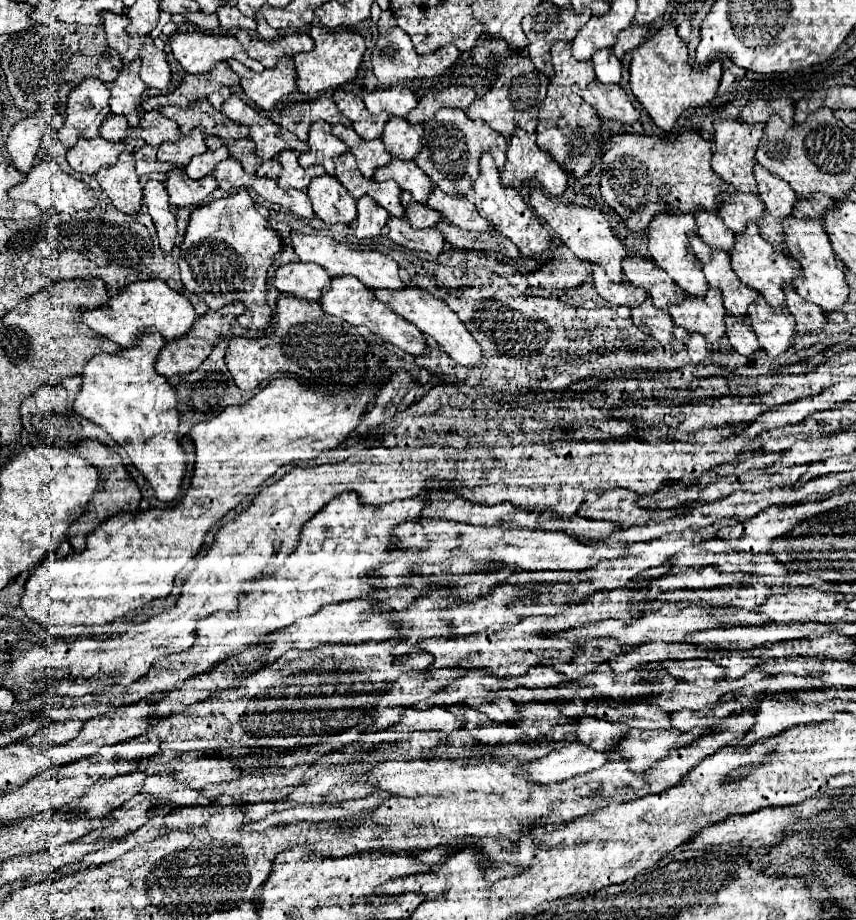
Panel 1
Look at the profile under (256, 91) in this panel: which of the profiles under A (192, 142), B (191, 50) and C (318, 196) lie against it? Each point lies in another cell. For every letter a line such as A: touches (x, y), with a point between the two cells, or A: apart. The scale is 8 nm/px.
A: apart
B: touches (245, 65)
C: apart

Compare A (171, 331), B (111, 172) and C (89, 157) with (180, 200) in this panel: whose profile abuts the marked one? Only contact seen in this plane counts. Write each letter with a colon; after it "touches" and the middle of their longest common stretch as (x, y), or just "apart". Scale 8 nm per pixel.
A: apart
B: apart
C: apart

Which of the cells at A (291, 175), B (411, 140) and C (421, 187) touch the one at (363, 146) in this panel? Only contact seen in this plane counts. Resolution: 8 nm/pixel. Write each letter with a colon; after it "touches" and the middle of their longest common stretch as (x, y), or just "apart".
A: apart
B: touches (386, 148)
C: touches (380, 166)

